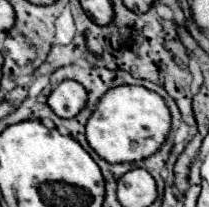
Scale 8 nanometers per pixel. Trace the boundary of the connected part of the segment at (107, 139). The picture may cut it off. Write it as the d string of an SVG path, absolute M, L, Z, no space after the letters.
M121 85L109 89L87 121L87 141L107 163L133 163L161 149L171 129L171 115L161 95L145 87Z

